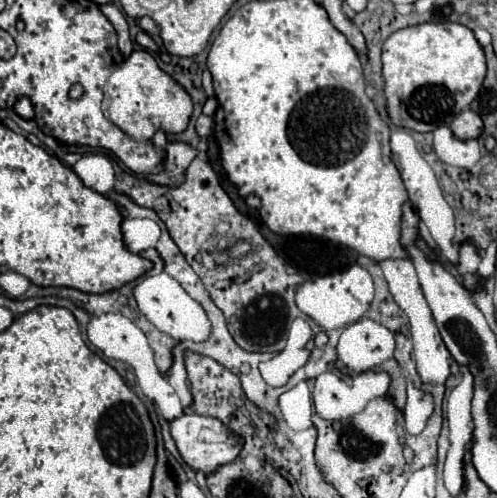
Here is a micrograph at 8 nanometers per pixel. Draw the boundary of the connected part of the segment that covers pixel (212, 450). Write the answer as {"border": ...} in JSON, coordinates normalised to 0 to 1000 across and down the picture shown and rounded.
{"border":[[[372,825],[360,841],[344,845],[344,873],[356,890],[356,902],[368,918],[368,926],[388,946],[408,946],[412,954],[433,950],[437,938],[445,938],[445,934],[469,930],[489,902],[489,882],[477,869],[469,869],[453,849],[445,849],[433,837],[396,833],[392,825]]]}

